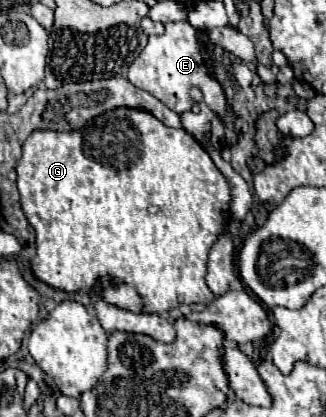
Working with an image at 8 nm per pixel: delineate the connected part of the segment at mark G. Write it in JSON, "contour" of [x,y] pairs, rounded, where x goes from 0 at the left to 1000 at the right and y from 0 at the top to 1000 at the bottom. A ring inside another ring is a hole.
{"contour":[[[347,259],[322,273],[273,288],[242,312],[212,317],[175,317],[175,312],[107,312],[71,345],[71,369],[52,393],[52,446],[64,460],[64,504],[77,508],[89,537],[107,552],[107,614],[95,619],[95,652],[113,671],[138,676],[144,686],[193,700],[267,700],[273,710],[304,710],[328,729],[396,743],[396,748],[439,748],[439,753],[506,753],[543,734],[604,729],[604,724],[647,724],[653,705],[641,705],[641,691],[629,681],[629,628],[641,595],[690,547],[690,532],[702,523],[702,480],[709,460],[696,446],[696,432],[653,393],[635,360],[567,312],[537,312],[488,293],[469,273],[426,259]],[[334,662],[340,676],[328,686],[310,686],[304,676]]]}

